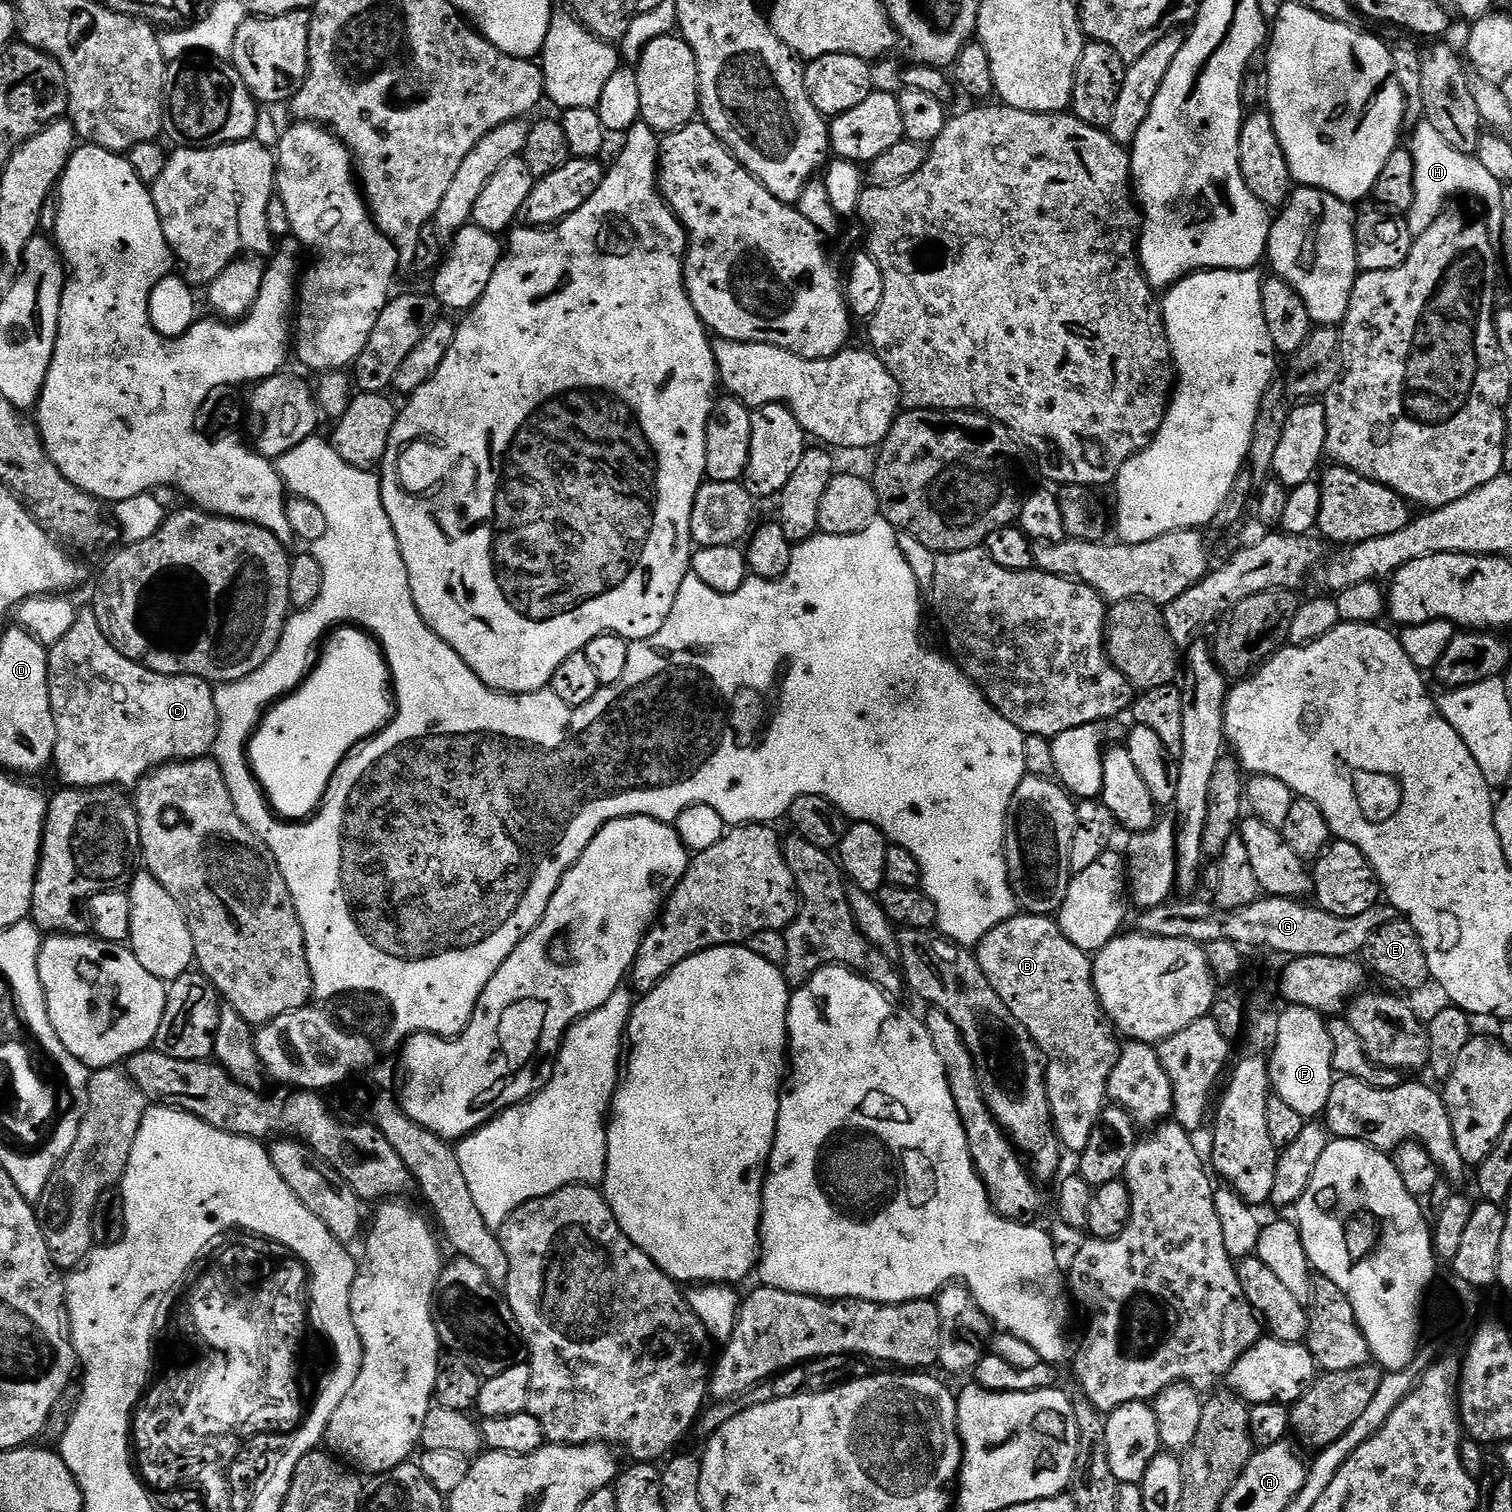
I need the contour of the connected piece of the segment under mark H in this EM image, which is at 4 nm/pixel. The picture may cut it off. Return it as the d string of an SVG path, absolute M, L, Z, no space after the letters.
M1421 119L1411 133L1410 151L1414 162L1414 202L1406 213L1406 227L1413 237L1418 237L1445 211L1451 196L1477 196L1492 206L1500 203L1501 185L1498 178L1486 171L1486 166L1475 155L1454 150L1438 135L1430 122Z

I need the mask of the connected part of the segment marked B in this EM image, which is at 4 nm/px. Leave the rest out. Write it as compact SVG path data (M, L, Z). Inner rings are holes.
M1017 914L1011 916L1006 922L994 926L983 938L974 946L974 955L978 966L982 966L982 974L994 986L994 994L1002 998L1006 1010L1014 1014L1014 1018L1028 1031L1028 1037L1034 1041L1036 1048L1040 1051L1044 1061L1044 1081L1048 1087L1048 1101L1052 1111L1052 1123L1056 1126L1056 1136L1060 1139L1061 1145L1068 1148L1073 1154L1079 1154L1086 1150L1086 1142L1090 1142L1090 1130L1094 1130L1094 1122L1098 1122L1098 1114L1106 1107L1106 1097L1108 1094L1108 1078L1116 1064L1116 1058L1120 1053L1121 1041L1118 1033L1112 1027L1112 1022L1104 1009L1100 1007L1100 999L1096 997L1096 987L1092 985L1092 960L1089 953L1082 951L1078 946L1068 941L1060 930L1060 925L1052 916L1030 916L1027 914Z

